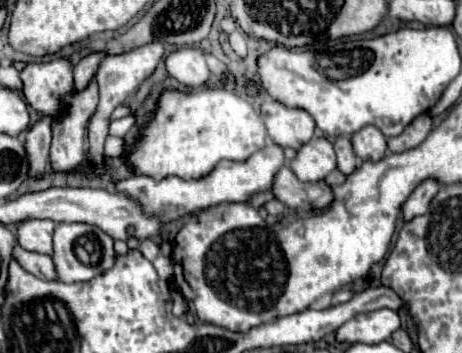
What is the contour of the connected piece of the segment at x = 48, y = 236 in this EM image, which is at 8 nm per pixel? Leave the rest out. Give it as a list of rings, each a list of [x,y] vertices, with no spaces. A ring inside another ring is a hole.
[[[30,218],[18,224],[18,244],[24,250],[30,252],[40,252],[40,254],[50,254],[52,252],[52,232],[54,232],[54,222],[52,220],[38,220]]]

